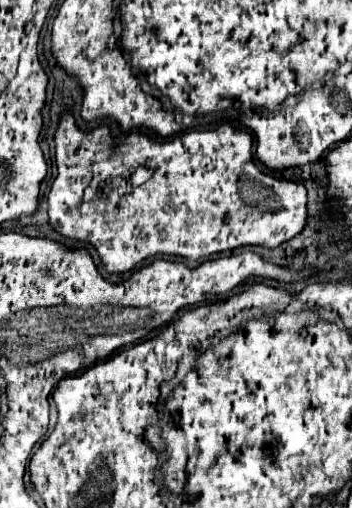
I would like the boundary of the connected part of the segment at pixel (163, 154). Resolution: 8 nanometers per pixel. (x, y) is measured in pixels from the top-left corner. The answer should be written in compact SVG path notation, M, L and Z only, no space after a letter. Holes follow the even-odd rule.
M69 110L63 112L63 116L59 118L59 126L55 130L55 158L57 158L57 178L53 180L53 186L51 186L51 192L48 194L48 216L49 224L55 226L57 220L61 220L61 234L65 234L67 238L79 238L79 242L87 242L87 244L93 244L95 250L99 250L99 258L105 266L105 270L109 274L123 274L123 272L129 272L133 270L137 264L141 264L143 260L151 258L151 256L181 256L181 258L187 258L191 262L199 260L199 258L207 258L211 254L217 254L219 250L235 250L239 246L267 246L267 248L277 248L279 244L291 240L293 236L297 236L303 228L305 228L305 218L307 218L307 192L305 192L305 186L303 184L293 184L285 178L275 178L271 174L265 174L263 168L255 162L253 158L253 136L249 132L241 132L239 128L235 128L233 124L221 124L217 126L215 130L209 130L209 132L189 132L189 134L181 134L173 140L167 140L167 142L151 142L151 138L145 138L143 134L131 134L133 138L131 140L121 140L121 138L111 138L111 134L101 134L101 126L95 128L95 130L81 130L77 124L75 124L75 118ZM141 152L145 156L145 162L155 168L155 176L151 182L147 182L145 186L141 188L131 188L129 186L129 174L137 168L137 164L141 164ZM91 184L93 188L99 188L103 190L103 198L101 200L91 200L91 202L81 202L83 198L83 190L85 186Z

